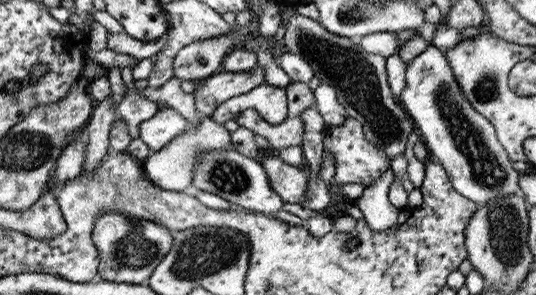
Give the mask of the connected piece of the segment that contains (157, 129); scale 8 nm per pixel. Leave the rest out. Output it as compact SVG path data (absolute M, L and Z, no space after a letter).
M166 107L138 125L138 136L145 142L150 152L155 152L186 128L187 122Z

